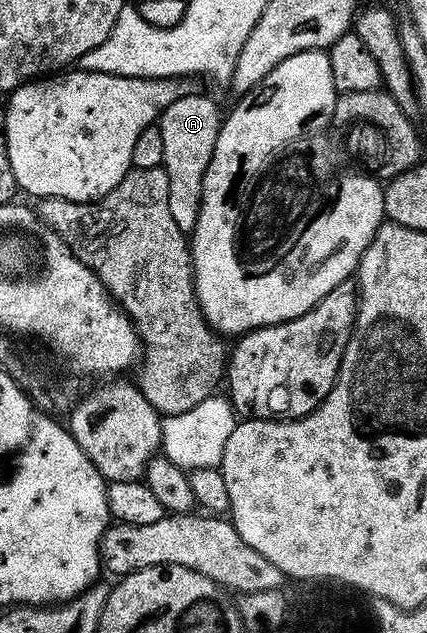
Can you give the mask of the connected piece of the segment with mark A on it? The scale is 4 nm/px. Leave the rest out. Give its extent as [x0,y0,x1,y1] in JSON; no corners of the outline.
[157,93,221,234]

